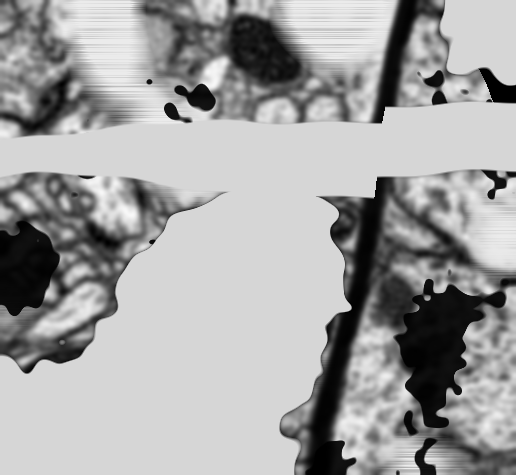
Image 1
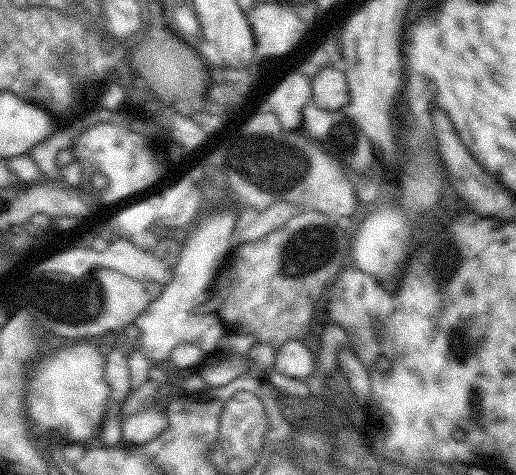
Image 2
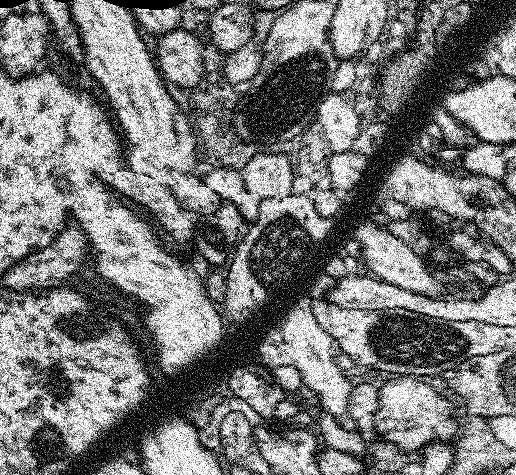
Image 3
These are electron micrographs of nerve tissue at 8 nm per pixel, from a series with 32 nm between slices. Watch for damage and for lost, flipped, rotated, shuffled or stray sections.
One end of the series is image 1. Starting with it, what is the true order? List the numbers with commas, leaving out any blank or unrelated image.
1, 2, 3

